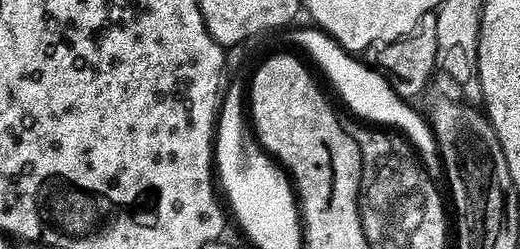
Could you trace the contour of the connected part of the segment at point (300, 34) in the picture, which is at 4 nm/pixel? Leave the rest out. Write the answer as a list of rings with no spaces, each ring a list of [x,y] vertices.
[[[316,27],[309,28],[292,32],[290,39],[312,57],[313,61],[336,87],[349,109],[360,116],[357,118],[365,122],[384,127],[396,125],[411,148],[416,149],[415,154],[425,173],[435,181],[443,180],[445,173],[442,167],[442,157],[438,154],[438,143],[425,116],[419,110],[417,112],[410,107],[411,104],[401,98],[373,66],[368,67],[358,61],[360,59],[357,56],[347,52],[330,34],[326,34]]]

